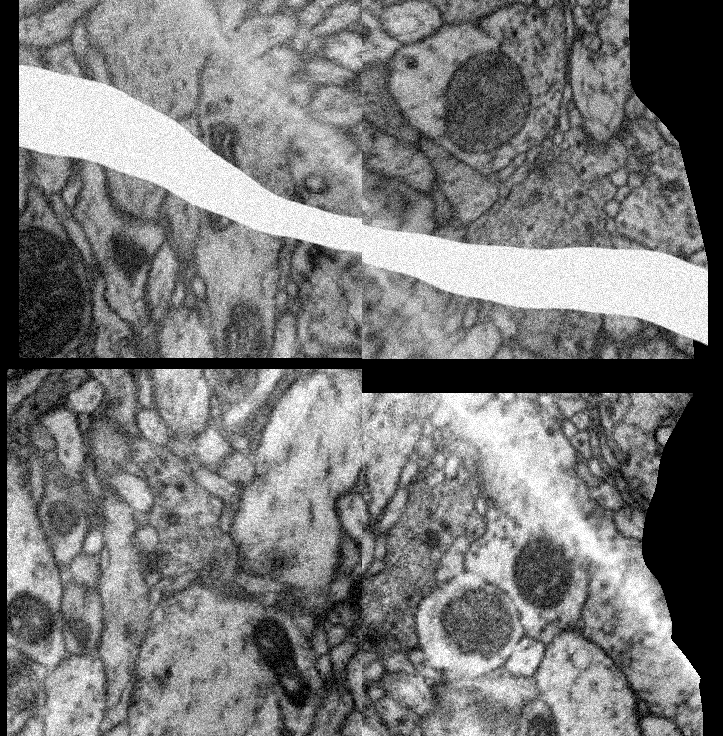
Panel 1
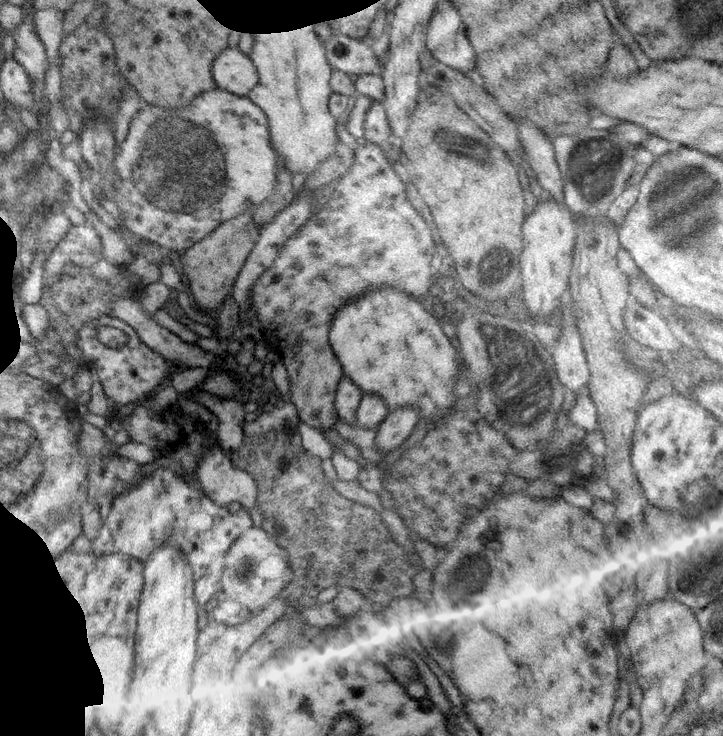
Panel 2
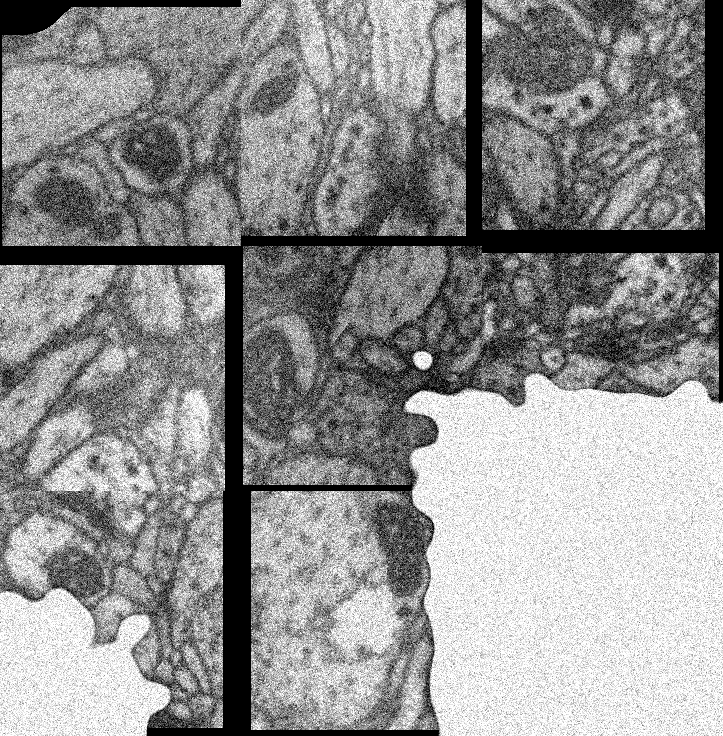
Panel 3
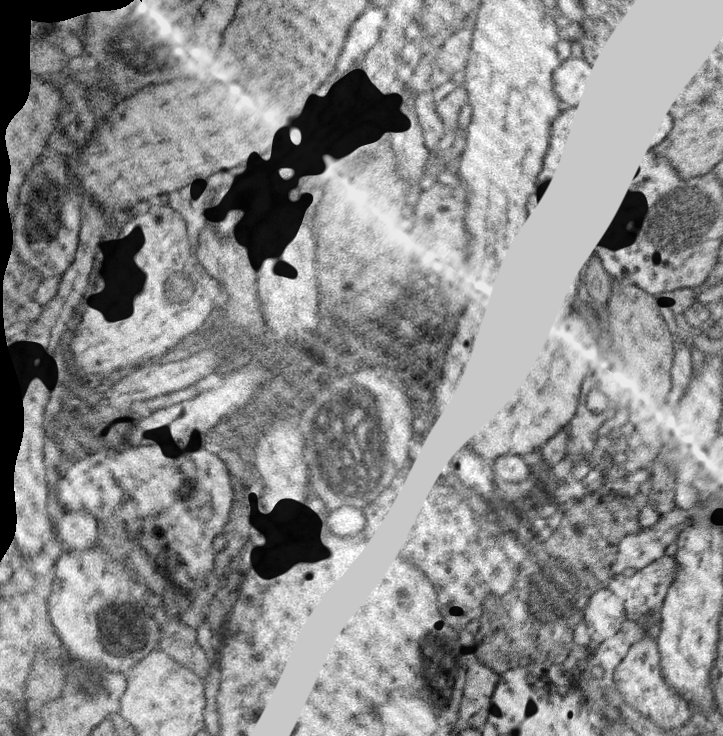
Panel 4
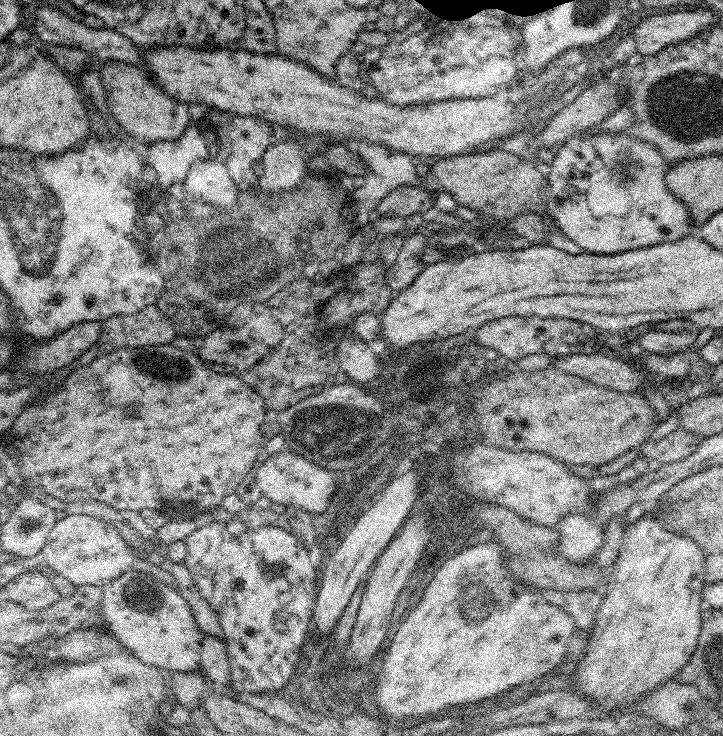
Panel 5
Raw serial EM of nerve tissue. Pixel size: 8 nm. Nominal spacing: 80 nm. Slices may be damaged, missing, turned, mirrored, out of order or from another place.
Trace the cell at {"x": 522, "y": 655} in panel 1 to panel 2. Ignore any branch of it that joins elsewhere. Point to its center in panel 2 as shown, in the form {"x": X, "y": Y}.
{"x": 217, "y": 607}

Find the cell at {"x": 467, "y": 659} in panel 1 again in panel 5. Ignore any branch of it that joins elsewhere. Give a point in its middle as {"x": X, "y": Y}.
{"x": 210, "y": 180}

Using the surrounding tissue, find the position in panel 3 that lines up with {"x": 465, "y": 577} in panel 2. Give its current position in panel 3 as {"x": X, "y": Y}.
{"x": 393, "y": 524}

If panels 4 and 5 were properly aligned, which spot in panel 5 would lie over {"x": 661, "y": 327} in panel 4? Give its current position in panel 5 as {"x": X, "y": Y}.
{"x": 517, "y": 161}

